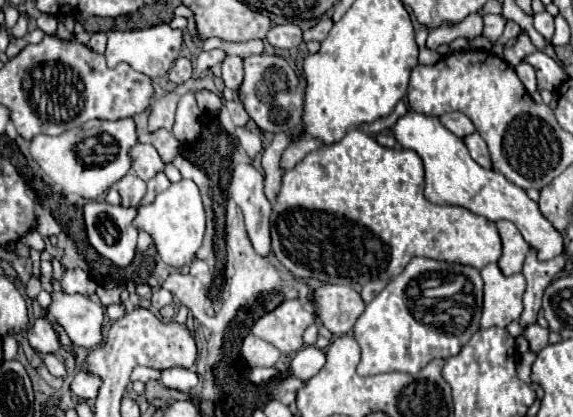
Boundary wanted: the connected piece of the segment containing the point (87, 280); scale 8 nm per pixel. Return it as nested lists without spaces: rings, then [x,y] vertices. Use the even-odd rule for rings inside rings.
[[[67,269],[61,281],[61,287],[65,293],[79,293],[79,295],[91,295],[97,289],[97,283],[83,271],[83,269]]]

